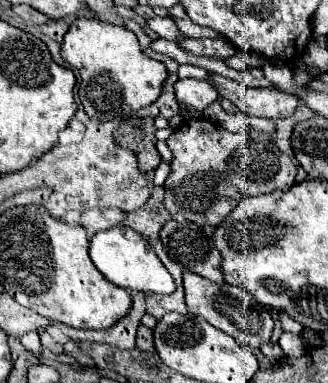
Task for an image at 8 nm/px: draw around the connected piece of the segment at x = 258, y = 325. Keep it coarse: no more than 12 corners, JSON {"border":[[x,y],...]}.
{"border":[[185,273],[193,315],[259,353],[269,309],[243,289]]}

